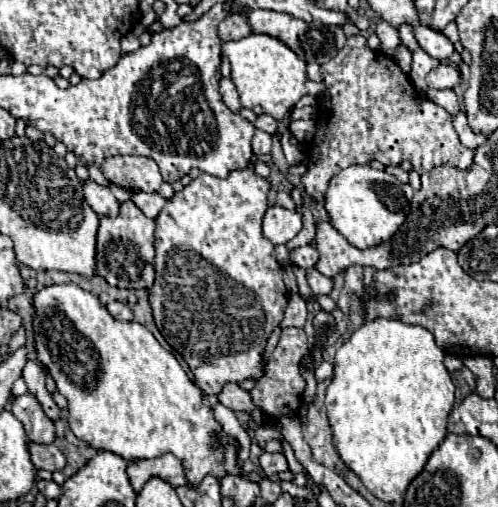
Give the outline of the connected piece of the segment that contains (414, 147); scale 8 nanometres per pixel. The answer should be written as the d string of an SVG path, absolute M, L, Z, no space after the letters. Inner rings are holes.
M348 36L346 46L330 62L322 64L320 72L324 82L324 92L320 94L324 120L316 120L316 134L310 144L312 164L308 164L308 144L304 146L308 170L300 176L304 192L312 200L324 200L330 178L342 168L368 164L370 160L386 166L410 160L418 174L440 164L460 170L472 166L474 150L460 144L452 126L452 114L418 94L394 58L368 48L366 36Z

